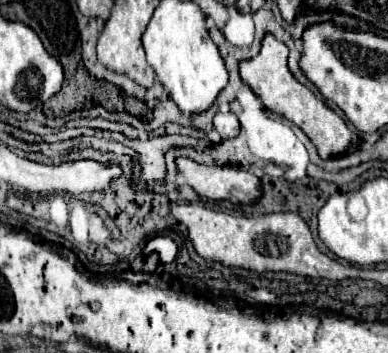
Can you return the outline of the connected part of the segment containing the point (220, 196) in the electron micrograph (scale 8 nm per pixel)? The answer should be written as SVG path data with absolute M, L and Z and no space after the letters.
M179 156L177 170L181 178L199 194L213 200L253 202L261 196L259 178L229 166L205 166L191 158Z

